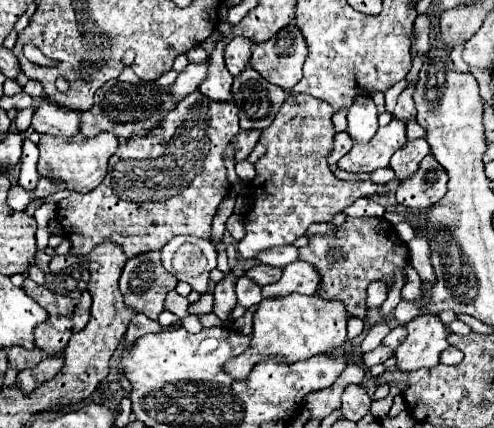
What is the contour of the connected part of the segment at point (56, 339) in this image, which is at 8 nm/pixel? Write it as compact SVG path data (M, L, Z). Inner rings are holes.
M25 277L25 285L23 285L23 291L33 297L39 305L45 307L45 311L49 313L49 319L39 323L39 327L35 327L35 347L43 349L45 353L49 355L55 355L55 353L61 353L65 347L67 347L67 341L73 333L81 331L87 321L89 321L89 307L91 307L91 295L87 291L83 291L83 297L79 299L71 299L71 297L63 297L63 295L57 295L53 291L49 291L47 287L43 285L37 285L31 277Z

